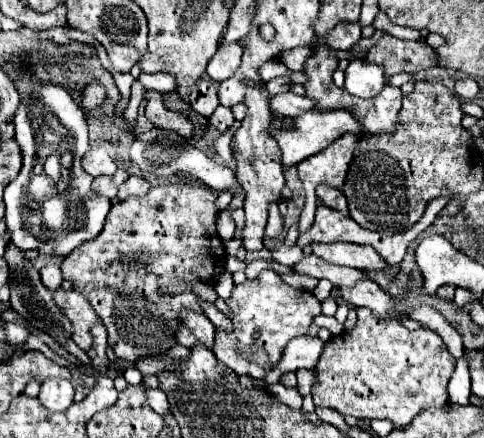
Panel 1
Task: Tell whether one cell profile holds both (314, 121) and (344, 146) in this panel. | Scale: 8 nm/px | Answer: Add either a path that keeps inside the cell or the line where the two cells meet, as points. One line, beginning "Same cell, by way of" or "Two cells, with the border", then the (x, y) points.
Two cells, with the border (313, 156), (315, 153), (327, 148), (340, 136), (345, 136), (346, 134), (360, 136)

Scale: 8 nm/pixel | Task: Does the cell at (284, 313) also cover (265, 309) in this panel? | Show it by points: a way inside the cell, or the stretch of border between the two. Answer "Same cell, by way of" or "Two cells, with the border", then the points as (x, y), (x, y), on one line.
Same cell, by way of (274, 306)

